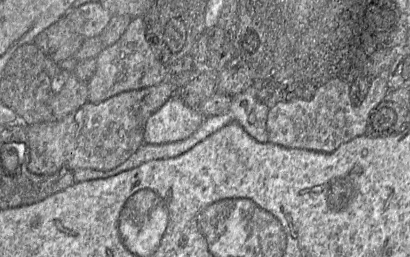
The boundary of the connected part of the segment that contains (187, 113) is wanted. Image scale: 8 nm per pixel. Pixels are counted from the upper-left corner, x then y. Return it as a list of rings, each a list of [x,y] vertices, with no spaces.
[[[175,94],[147,120],[144,144],[164,144],[185,140],[202,124],[204,116],[187,106]]]

